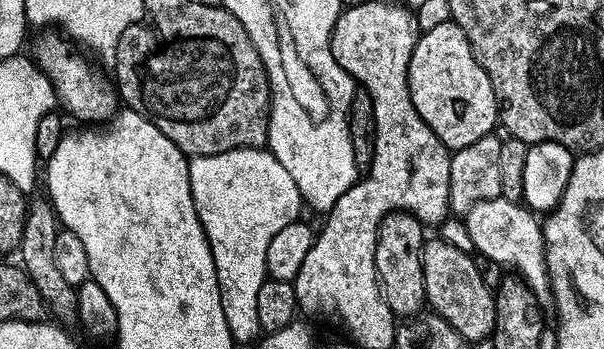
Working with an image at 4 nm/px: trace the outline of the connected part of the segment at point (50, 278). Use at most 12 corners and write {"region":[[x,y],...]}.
{"region":[[32,200],[17,253],[48,314],[71,327],[79,290],[57,267],[61,222]]}

